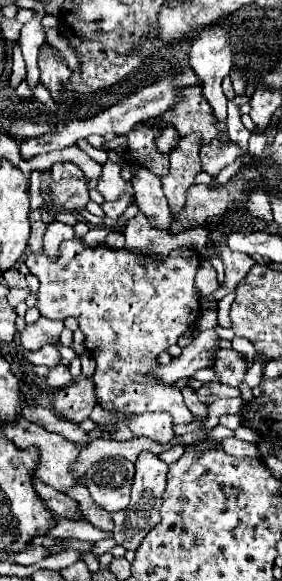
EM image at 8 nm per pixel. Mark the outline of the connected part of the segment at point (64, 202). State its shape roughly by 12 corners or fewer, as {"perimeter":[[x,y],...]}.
{"perimeter":[[86,179],[52,181],[48,205],[40,207],[46,225],[60,209],[86,207]]}

